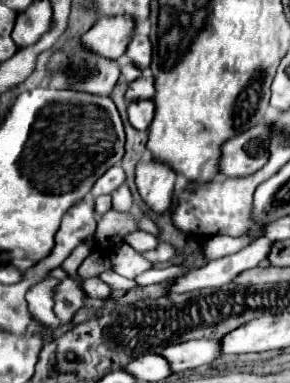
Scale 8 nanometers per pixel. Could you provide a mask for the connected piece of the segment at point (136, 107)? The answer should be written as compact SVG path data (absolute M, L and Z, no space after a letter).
M135 100L129 104L127 108L127 114L129 114L129 122L135 130L147 130L151 120L153 120L153 114L155 114L155 104L151 100Z

